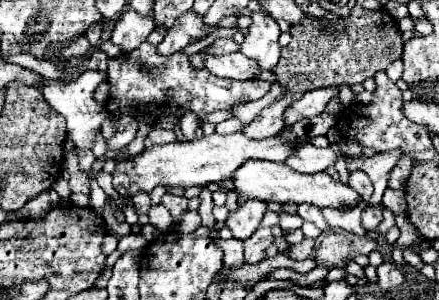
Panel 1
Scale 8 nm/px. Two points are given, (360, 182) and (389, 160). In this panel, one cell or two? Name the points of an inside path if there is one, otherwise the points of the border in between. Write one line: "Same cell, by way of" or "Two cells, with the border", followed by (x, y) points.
Two cells, with the border (350, 170), (364, 171), (369, 176), (369, 179), (371, 179), (374, 187), (374, 193), (368, 204)

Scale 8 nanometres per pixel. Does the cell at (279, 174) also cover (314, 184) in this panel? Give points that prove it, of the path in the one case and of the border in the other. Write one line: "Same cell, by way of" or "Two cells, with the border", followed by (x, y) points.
Same cell, by way of (295, 183)

